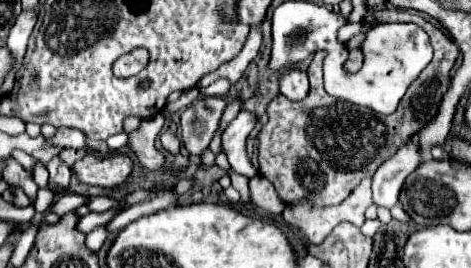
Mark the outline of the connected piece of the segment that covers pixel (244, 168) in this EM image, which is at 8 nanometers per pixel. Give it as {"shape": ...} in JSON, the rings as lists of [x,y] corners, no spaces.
{"shape":[[[240,111],[238,117],[230,123],[230,127],[222,135],[222,149],[228,155],[231,168],[239,174],[252,179],[258,175],[256,167],[252,165],[248,153],[246,153],[246,139],[252,133],[258,117],[250,111]]]}

